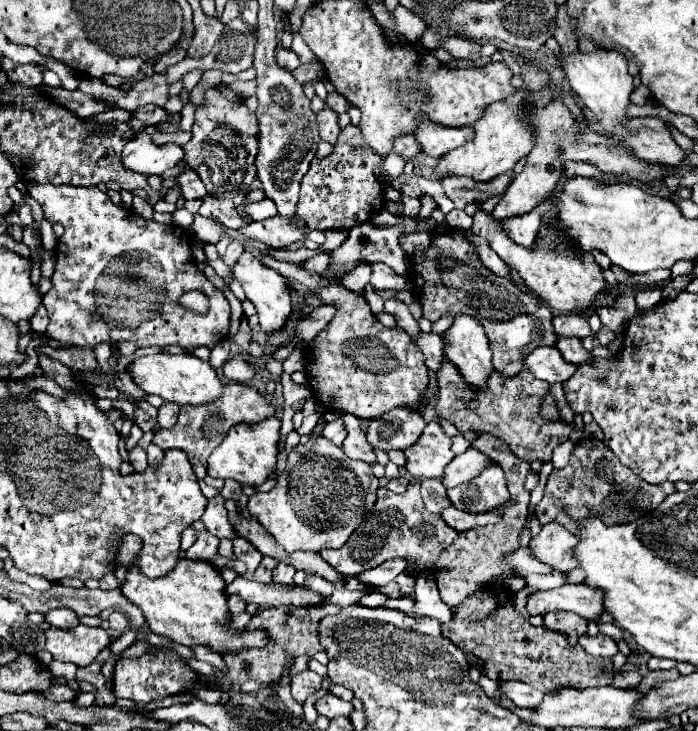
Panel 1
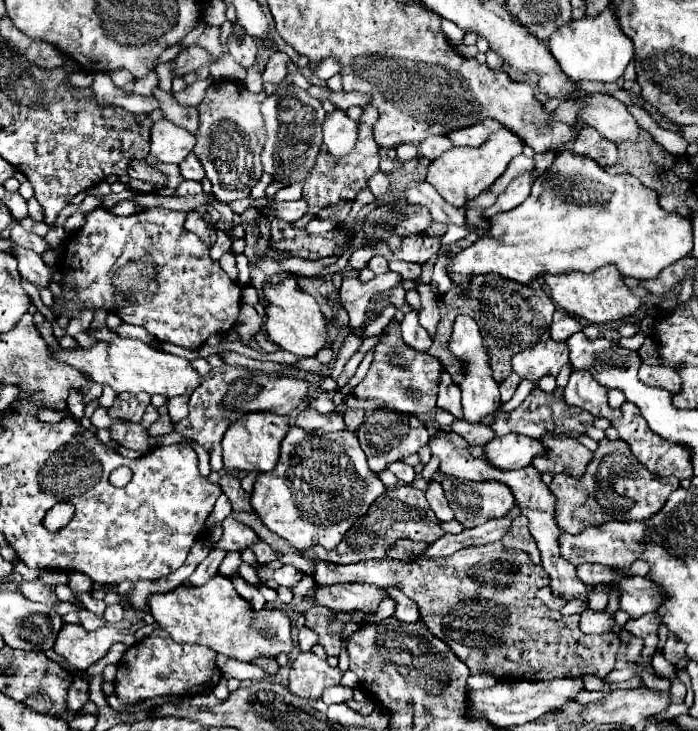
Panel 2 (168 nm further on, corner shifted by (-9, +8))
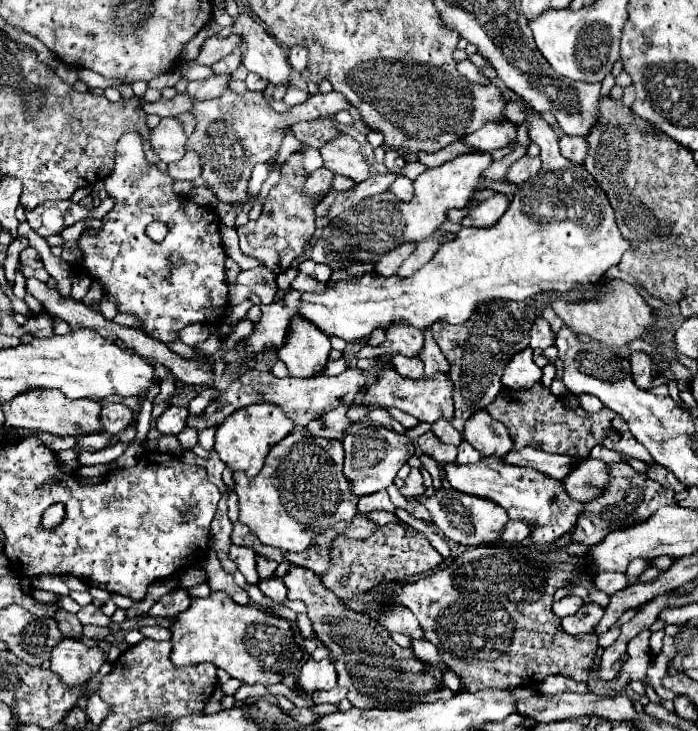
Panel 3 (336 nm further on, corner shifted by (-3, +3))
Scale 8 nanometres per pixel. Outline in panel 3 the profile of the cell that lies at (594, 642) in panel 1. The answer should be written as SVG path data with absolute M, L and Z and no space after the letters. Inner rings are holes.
M586 603L576 615L564 617L562 619L562 627L566 633L578 635L578 633L594 633L596 625L600 623L604 615L604 609L596 603Z

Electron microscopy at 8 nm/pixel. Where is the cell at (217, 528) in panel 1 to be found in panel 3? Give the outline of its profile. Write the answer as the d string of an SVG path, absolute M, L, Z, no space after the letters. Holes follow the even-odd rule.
M230 545L230 559L238 563L238 569L244 573L248 583L256 585L258 583L258 573L256 573L256 553L250 547L240 547L240 545Z

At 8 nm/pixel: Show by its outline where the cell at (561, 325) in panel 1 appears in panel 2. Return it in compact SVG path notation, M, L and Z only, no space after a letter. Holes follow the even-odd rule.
M556 310L556 312L554 312L552 326L550 326L550 338L552 338L552 340L566 342L568 336L572 336L572 334L578 332L578 330L582 330L582 324L580 324L574 316L570 316L570 314L562 312L562 310Z

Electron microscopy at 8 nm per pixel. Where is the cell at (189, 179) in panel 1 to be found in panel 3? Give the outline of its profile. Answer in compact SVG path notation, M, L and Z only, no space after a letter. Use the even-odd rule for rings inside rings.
M186 151L186 155L168 165L168 173L174 177L174 179L186 179L186 181L194 181L196 177L200 177L200 157L196 151Z

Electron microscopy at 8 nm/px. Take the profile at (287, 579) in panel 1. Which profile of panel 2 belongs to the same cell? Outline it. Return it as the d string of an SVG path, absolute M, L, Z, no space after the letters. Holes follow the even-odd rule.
M282 566L280 570L276 570L274 574L272 574L272 578L274 578L274 582L276 584L280 584L280 586L296 586L300 580L302 580L302 574L294 568L294 566Z

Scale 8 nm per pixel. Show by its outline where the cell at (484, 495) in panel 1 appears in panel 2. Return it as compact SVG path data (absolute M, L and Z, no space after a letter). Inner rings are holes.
M446 476L442 480L444 496L454 510L454 518L464 528L476 528L492 518L504 518L514 508L514 496L506 484L454 480Z

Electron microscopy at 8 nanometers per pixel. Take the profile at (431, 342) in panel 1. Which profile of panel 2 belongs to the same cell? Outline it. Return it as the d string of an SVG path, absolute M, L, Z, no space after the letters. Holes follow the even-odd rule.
M444 370L440 376L440 392L438 392L438 408L444 408L450 412L456 420L462 418L462 406L460 406L460 390L454 386L452 376Z

